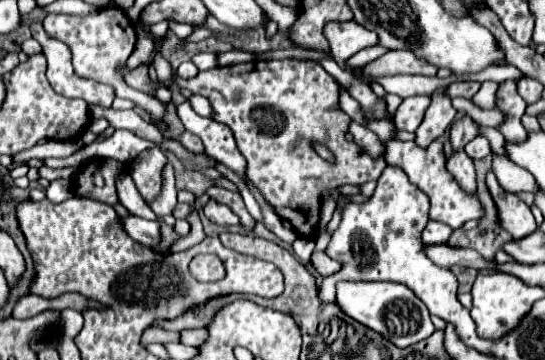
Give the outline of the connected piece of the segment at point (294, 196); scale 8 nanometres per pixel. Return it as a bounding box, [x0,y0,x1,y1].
[171,60,387,238]

